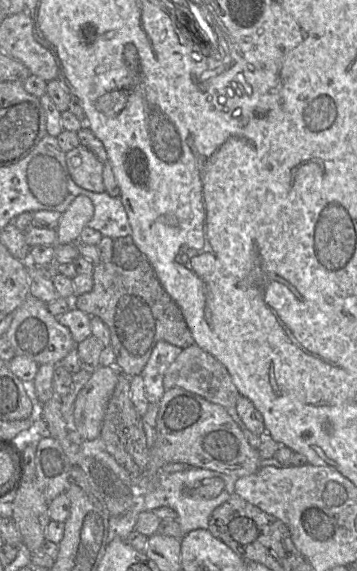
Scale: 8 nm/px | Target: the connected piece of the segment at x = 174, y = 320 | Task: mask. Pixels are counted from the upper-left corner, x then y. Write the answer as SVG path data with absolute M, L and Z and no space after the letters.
M147 259L134 269L100 261L94 266L92 277L92 290L75 296L73 305L89 316L99 317L107 325L119 372L128 377L140 375L159 341L182 349L194 344L180 307L163 288Z

